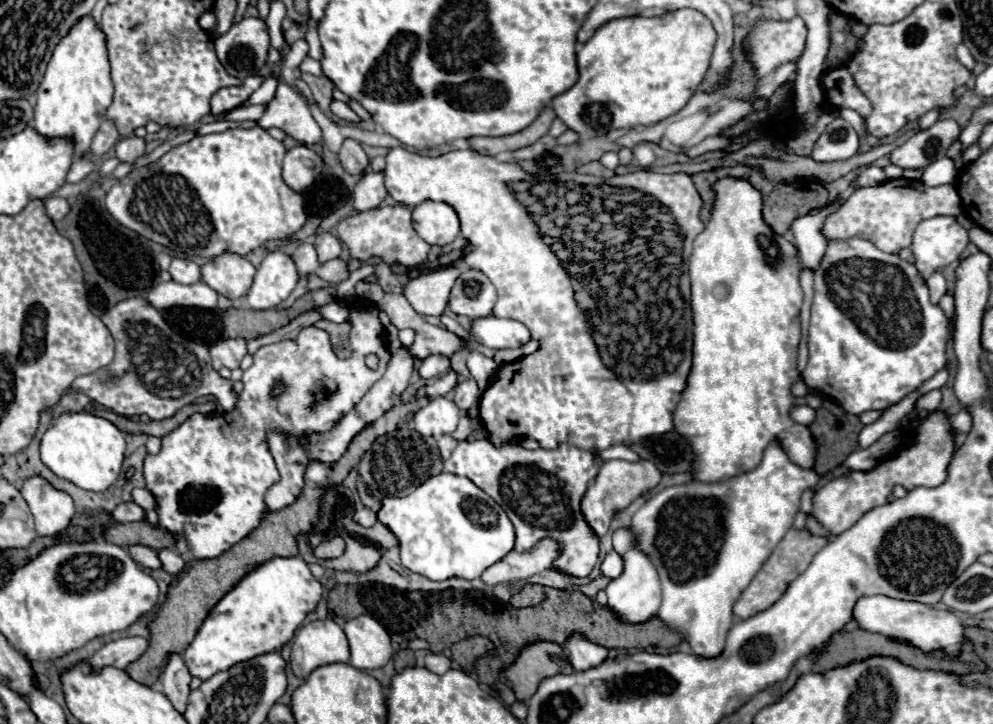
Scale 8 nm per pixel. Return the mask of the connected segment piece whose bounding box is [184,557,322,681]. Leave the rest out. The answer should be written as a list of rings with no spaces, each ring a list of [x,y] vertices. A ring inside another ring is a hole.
[[[274,557],[250,571],[204,619],[194,641],[184,651],[184,661],[194,677],[208,679],[240,661],[282,649],[298,625],[322,599],[322,585],[302,557]]]

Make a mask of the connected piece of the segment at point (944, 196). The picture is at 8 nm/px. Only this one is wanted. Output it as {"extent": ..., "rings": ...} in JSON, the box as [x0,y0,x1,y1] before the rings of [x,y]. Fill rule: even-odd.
{"extent":[824,179,964,253],"rings":[[[894,179],[876,187],[864,187],[852,193],[852,197],[832,213],[824,223],[826,239],[850,239],[862,237],[874,243],[884,253],[898,253],[910,247],[912,235],[920,221],[938,215],[960,215],[964,213],[962,201],[952,185],[924,187],[922,181],[914,179]]]}

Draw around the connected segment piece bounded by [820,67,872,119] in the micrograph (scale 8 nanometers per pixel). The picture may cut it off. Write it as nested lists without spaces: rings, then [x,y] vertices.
[[[838,67],[834,71],[822,73],[822,85],[826,89],[826,101],[832,107],[850,107],[860,113],[860,117],[868,117],[872,113],[872,105],[856,87],[850,71],[846,67]]]

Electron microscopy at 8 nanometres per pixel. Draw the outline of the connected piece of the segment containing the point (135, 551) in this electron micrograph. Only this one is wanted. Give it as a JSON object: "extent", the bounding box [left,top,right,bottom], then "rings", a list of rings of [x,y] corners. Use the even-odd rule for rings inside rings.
{"extent":[128,545,162,569],"rings":[[[132,545],[128,547],[128,553],[132,555],[132,559],[136,559],[136,563],[140,563],[142,567],[148,567],[148,569],[162,569],[162,563],[158,559],[158,553],[150,547],[144,547],[144,545]]]}

